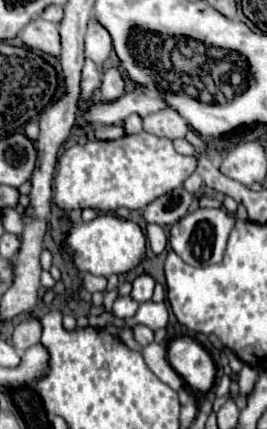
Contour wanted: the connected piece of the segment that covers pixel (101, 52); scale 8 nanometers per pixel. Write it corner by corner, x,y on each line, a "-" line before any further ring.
91,19
85,35
85,57
91,59
95,65
103,65
111,51
113,51
111,35
97,19

